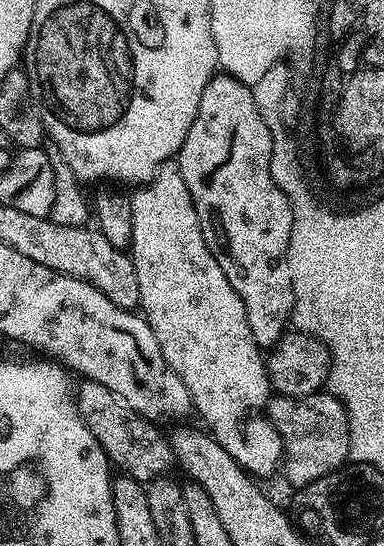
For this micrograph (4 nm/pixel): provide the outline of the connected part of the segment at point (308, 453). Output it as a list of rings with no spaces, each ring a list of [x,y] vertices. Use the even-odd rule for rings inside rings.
[[[320,392],[307,398],[275,396],[268,401],[267,418],[283,441],[281,474],[296,488],[313,484],[321,476],[340,469],[349,458],[349,424],[343,403]]]

